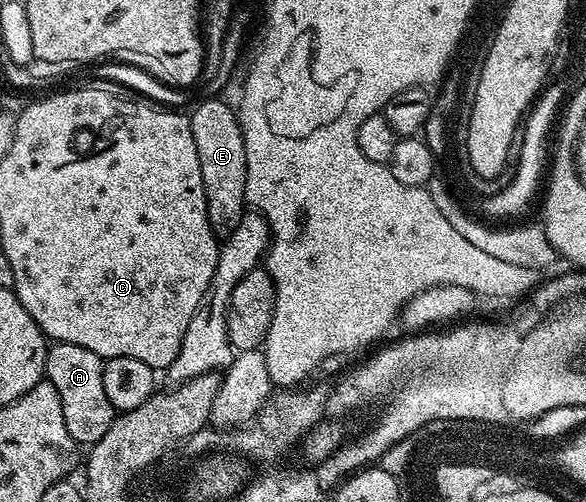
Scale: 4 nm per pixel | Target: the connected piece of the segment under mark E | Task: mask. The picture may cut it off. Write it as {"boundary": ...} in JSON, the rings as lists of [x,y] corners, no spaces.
{"boundary":[[[207,97],[189,118],[195,147],[199,154],[204,199],[207,201],[208,223],[219,239],[227,238],[239,227],[247,212],[246,193],[246,144],[243,143],[240,118],[219,97]]]}

